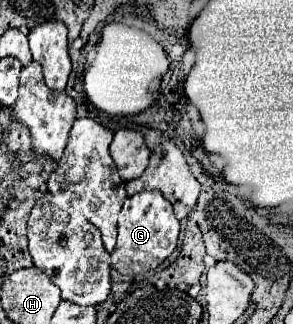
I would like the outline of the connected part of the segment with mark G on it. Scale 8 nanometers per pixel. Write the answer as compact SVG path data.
M142 191L124 199L118 215L118 241L110 253L110 265L122 275L138 275L156 269L176 249L180 221L174 217L170 201L160 191Z

